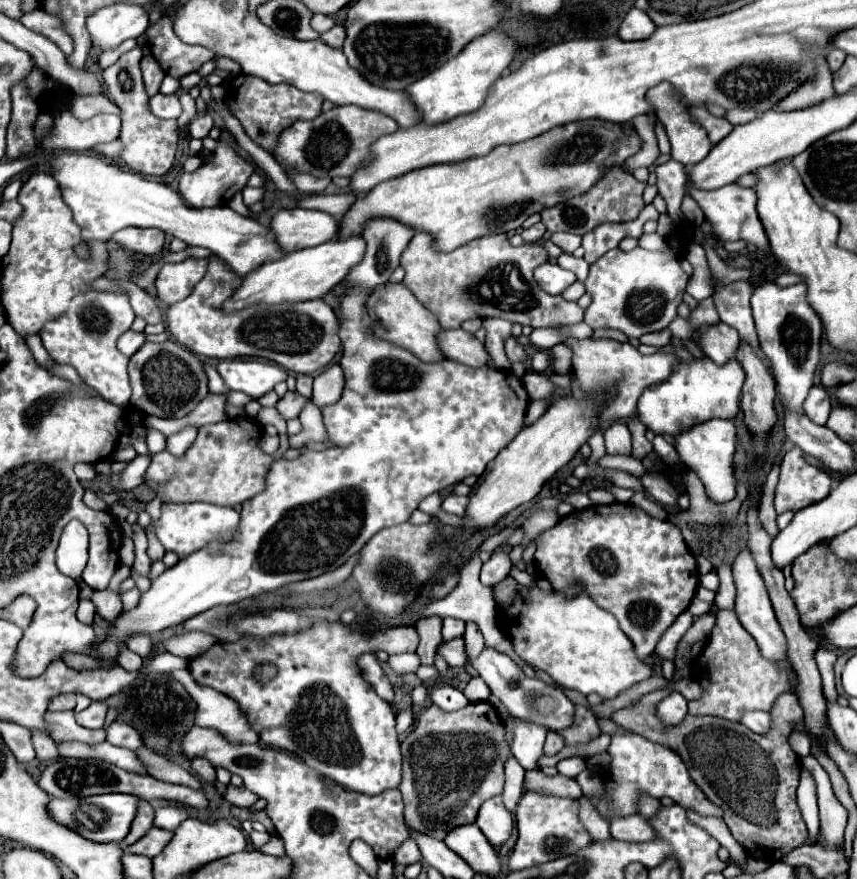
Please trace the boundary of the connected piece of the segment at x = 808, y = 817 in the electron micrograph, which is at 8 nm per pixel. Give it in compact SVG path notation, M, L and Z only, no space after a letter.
M801 769L801 783L797 789L797 805L803 813L803 819L809 829L809 841L815 843L817 831L819 831L819 809L817 809L817 795L815 795L815 781L811 775L807 775L805 769Z

